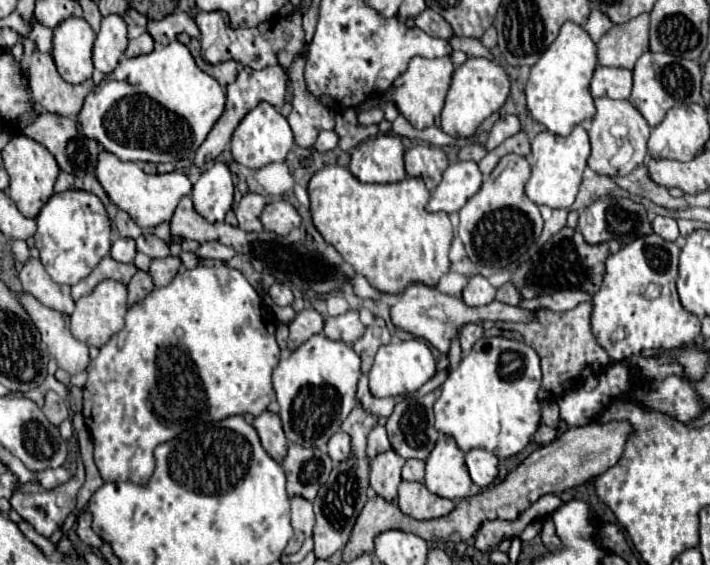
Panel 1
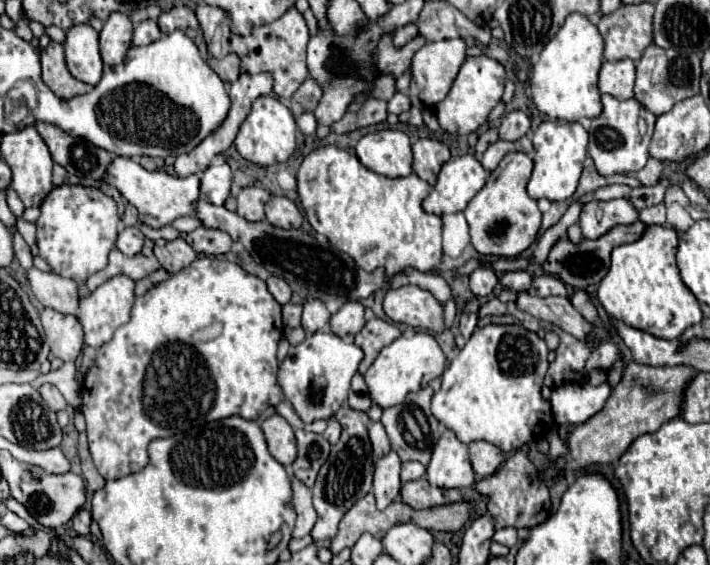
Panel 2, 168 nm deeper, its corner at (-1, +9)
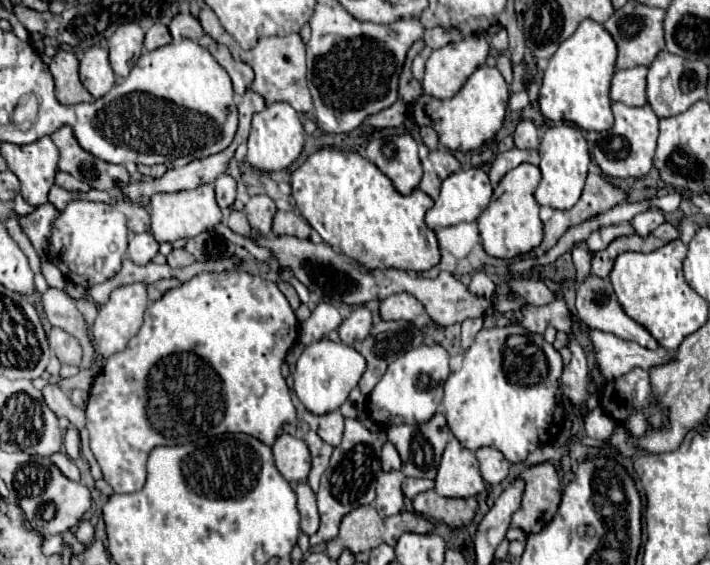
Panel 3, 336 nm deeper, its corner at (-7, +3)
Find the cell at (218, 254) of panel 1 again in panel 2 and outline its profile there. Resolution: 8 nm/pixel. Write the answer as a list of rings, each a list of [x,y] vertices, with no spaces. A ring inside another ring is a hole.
[[[199,227],[191,233],[187,233],[185,241],[197,251],[197,253],[205,253],[205,255],[225,255],[227,251],[231,251],[231,237],[219,229],[209,229],[209,227]]]

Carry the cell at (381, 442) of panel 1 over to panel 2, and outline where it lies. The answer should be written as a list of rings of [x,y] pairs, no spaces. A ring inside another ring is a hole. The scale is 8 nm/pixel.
[[[379,421],[369,425],[369,437],[371,437],[371,443],[373,443],[373,461],[380,459],[391,451],[385,427]]]

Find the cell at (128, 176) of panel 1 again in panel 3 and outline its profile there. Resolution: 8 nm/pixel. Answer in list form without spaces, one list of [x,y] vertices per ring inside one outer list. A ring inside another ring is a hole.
[[[199,185],[193,191],[177,191],[177,193],[155,193],[149,201],[149,215],[151,215],[151,233],[161,241],[177,241],[181,237],[195,237],[221,221],[221,209],[217,207],[213,185]]]

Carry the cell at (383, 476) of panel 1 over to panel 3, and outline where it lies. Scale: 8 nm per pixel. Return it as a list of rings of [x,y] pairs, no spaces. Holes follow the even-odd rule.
[[[389,471],[389,473],[381,473],[377,477],[377,497],[373,507],[377,509],[377,513],[381,517],[389,517],[395,515],[403,509],[403,491],[401,491],[401,483],[403,483],[405,475],[403,471]]]

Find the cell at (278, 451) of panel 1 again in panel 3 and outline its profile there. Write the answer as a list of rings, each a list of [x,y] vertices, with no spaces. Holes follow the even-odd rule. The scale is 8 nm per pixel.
[[[283,431],[273,445],[273,455],[275,455],[275,465],[279,473],[289,483],[307,479],[309,469],[311,469],[311,457],[303,439],[293,437]]]

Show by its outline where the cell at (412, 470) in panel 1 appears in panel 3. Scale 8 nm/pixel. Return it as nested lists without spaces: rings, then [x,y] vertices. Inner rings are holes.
[[[405,477],[405,481],[403,481],[403,493],[405,493],[405,497],[409,497],[409,499],[413,499],[415,495],[419,495],[419,493],[423,493],[423,491],[429,491],[429,489],[433,489],[433,481],[431,479],[417,479],[417,477]]]

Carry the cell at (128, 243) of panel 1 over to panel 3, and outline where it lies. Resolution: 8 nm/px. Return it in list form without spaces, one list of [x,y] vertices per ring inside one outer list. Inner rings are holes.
[[[139,233],[139,235],[133,235],[129,239],[129,249],[127,249],[127,257],[137,263],[137,265],[147,265],[155,253],[157,253],[157,241],[153,239],[151,233]]]

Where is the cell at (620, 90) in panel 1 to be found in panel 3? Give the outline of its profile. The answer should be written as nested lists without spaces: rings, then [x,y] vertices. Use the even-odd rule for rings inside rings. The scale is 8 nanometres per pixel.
[[[631,67],[631,69],[617,69],[611,79],[611,101],[621,101],[625,105],[645,105],[645,75],[647,67]]]

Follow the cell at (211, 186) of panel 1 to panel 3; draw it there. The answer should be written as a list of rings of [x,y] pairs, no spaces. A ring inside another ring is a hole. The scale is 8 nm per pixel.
[[[223,173],[223,175],[219,175],[219,177],[215,179],[213,185],[215,185],[217,203],[219,203],[219,207],[223,209],[223,213],[227,215],[227,211],[231,209],[231,205],[233,205],[233,201],[235,201],[235,189],[237,189],[237,183],[235,183],[235,179],[233,179],[231,175]]]

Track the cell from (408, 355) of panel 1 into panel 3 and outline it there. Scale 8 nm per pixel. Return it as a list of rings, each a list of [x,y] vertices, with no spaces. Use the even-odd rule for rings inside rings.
[[[419,345],[411,351],[405,351],[391,367],[387,367],[387,373],[381,377],[381,381],[373,387],[369,393],[367,409],[371,419],[379,423],[379,419],[387,419],[387,425],[391,423],[423,423],[433,417],[437,411],[441,397],[443,397],[443,383],[449,377],[449,353],[441,345]]]

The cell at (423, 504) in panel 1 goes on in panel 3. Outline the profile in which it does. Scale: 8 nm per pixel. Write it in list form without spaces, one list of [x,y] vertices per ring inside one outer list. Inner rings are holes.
[[[433,489],[419,493],[413,499],[413,509],[433,521],[447,521],[453,527],[461,527],[467,525],[475,511],[477,511],[477,499],[447,499],[437,495]]]

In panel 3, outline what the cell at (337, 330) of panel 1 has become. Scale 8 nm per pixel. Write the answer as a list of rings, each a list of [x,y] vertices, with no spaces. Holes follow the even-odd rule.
[[[357,307],[353,313],[339,325],[339,337],[343,343],[351,345],[363,341],[371,329],[371,311],[367,307]]]

